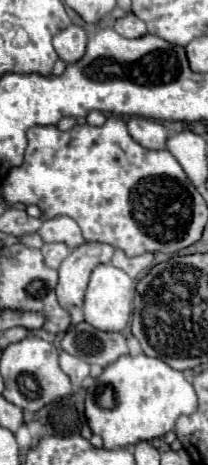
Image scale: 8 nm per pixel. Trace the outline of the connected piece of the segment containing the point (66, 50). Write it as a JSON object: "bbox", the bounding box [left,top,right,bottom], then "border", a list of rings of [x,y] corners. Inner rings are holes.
{"bbox":[54,25,86,65],"border":[[[76,25],[66,27],[54,37],[54,49],[66,65],[76,63],[86,51],[86,31]]]}

